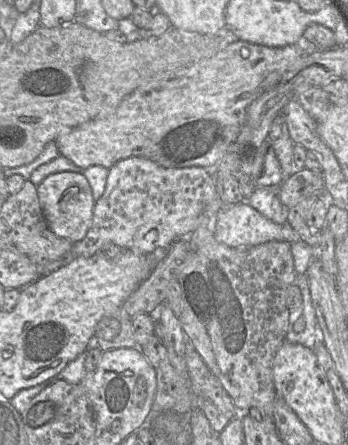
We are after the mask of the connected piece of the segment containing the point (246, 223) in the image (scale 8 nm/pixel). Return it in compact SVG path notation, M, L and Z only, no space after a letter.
M246 201L224 206L218 213L214 238L229 247L252 247L269 241L297 243L301 241L298 233L286 221L276 224L251 207Z

